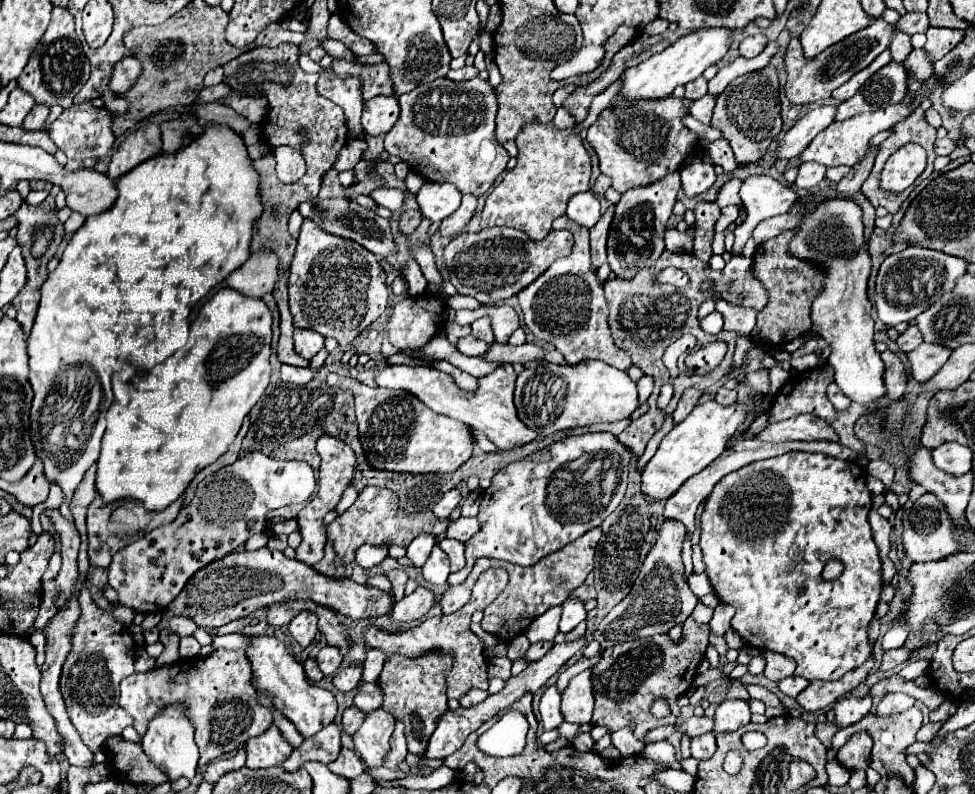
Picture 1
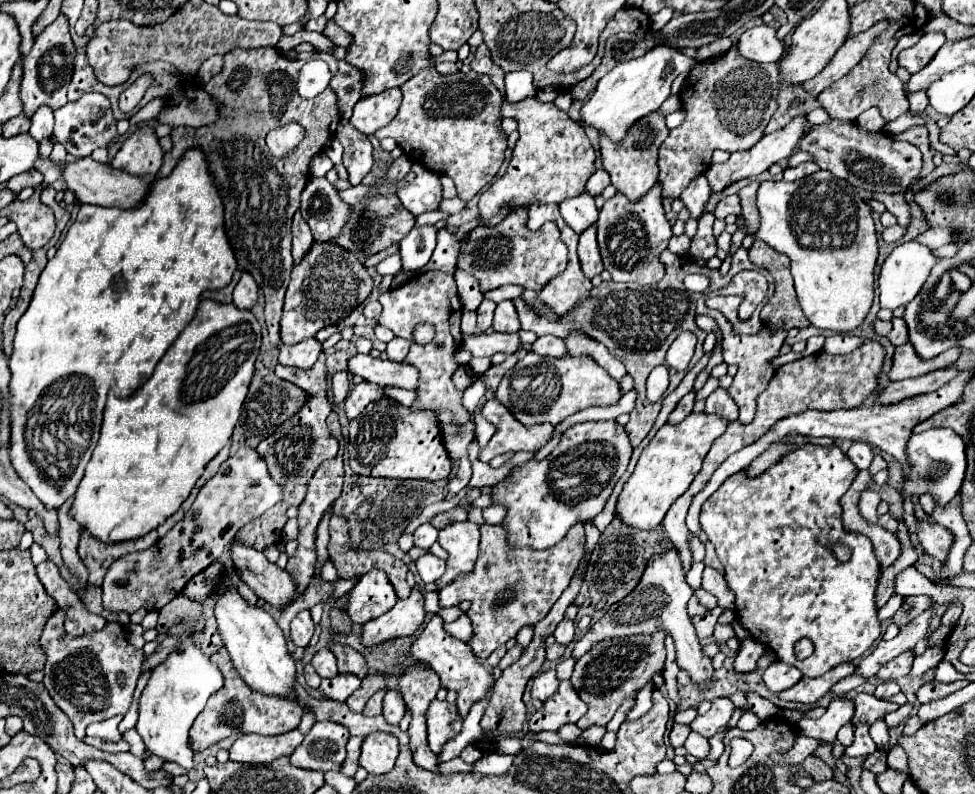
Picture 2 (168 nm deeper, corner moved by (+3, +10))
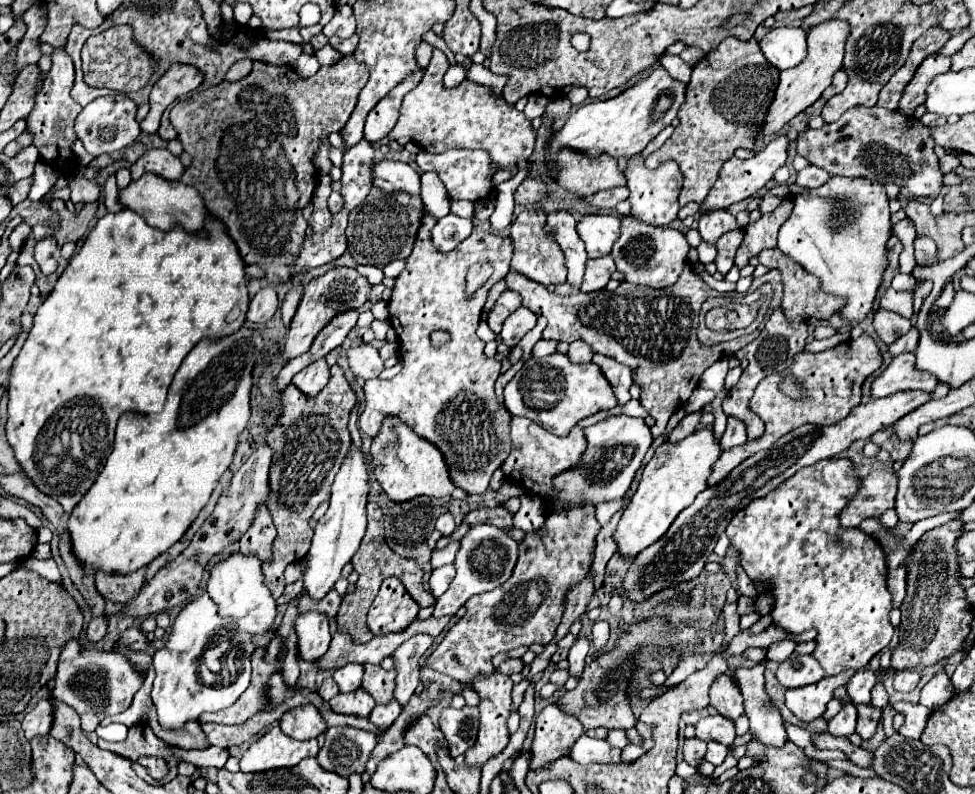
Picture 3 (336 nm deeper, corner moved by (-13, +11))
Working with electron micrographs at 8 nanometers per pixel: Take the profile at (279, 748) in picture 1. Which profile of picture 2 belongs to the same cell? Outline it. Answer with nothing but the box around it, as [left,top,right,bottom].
[230,730,302,764]

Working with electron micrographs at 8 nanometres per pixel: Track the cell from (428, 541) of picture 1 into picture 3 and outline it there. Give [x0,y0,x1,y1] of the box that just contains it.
[436,513,456,537]

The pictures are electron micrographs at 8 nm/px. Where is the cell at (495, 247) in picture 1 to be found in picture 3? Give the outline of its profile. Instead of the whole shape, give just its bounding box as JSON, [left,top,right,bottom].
[510,211,566,285]

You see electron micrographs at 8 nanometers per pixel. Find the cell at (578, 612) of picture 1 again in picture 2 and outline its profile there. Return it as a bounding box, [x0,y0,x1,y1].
[554,620,576,646]

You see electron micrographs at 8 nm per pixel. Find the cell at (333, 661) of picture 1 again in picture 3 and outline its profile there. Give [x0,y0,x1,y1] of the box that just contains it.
[332,663,364,691]

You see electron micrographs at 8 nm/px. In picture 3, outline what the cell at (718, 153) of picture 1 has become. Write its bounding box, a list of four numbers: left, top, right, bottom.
[700,135,790,211]

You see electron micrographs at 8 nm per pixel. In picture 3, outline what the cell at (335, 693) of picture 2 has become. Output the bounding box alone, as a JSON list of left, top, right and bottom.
[328,687,376,717]

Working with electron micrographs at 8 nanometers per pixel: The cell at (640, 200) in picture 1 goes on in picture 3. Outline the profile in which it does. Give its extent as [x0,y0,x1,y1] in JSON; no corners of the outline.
[612,215,690,289]

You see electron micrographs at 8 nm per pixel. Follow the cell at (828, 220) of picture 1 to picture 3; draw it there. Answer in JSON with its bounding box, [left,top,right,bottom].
[777,177,892,323]

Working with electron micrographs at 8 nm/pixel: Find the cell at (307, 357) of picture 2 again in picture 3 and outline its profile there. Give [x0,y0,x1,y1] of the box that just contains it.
[292,359,330,397]

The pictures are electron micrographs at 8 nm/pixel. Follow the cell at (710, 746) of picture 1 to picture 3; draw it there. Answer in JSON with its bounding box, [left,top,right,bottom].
[706,743,728,765]

